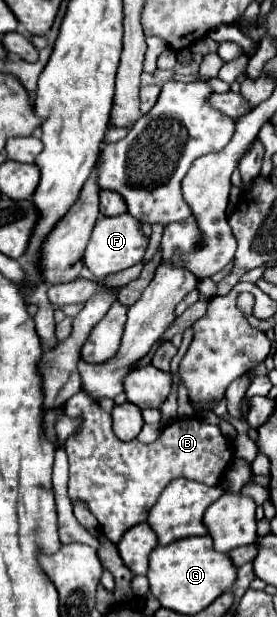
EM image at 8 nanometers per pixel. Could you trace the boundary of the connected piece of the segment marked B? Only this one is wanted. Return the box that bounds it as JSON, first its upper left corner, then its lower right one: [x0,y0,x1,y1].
[65,391,231,543]

